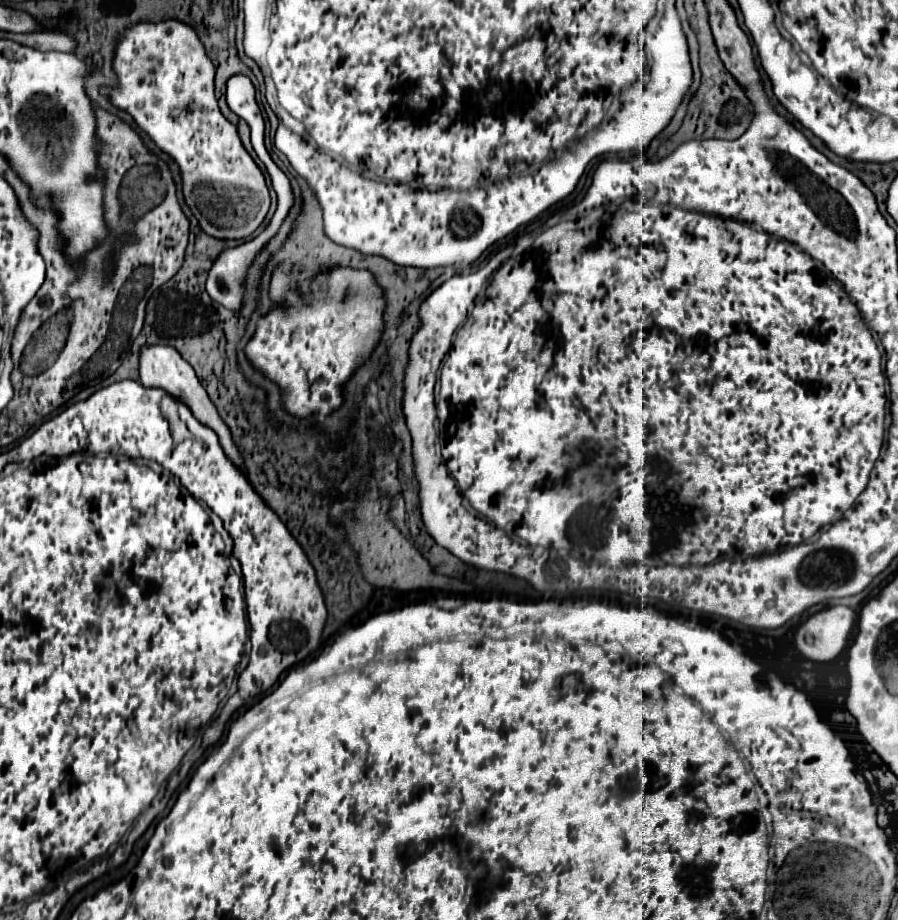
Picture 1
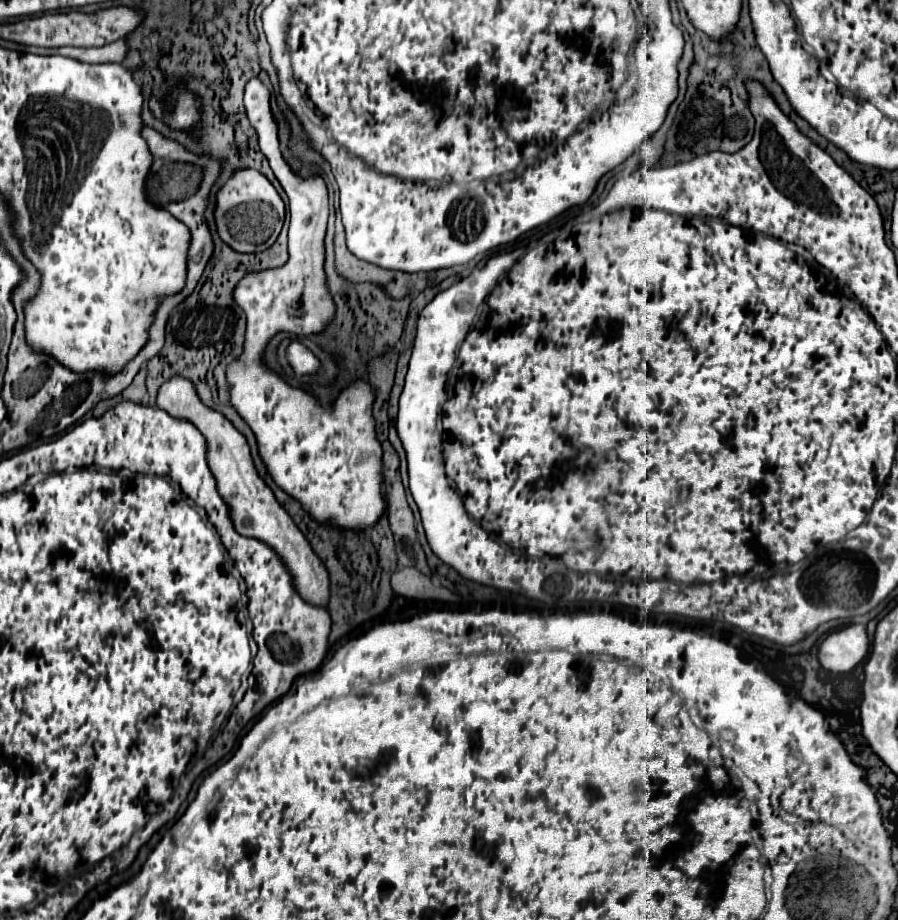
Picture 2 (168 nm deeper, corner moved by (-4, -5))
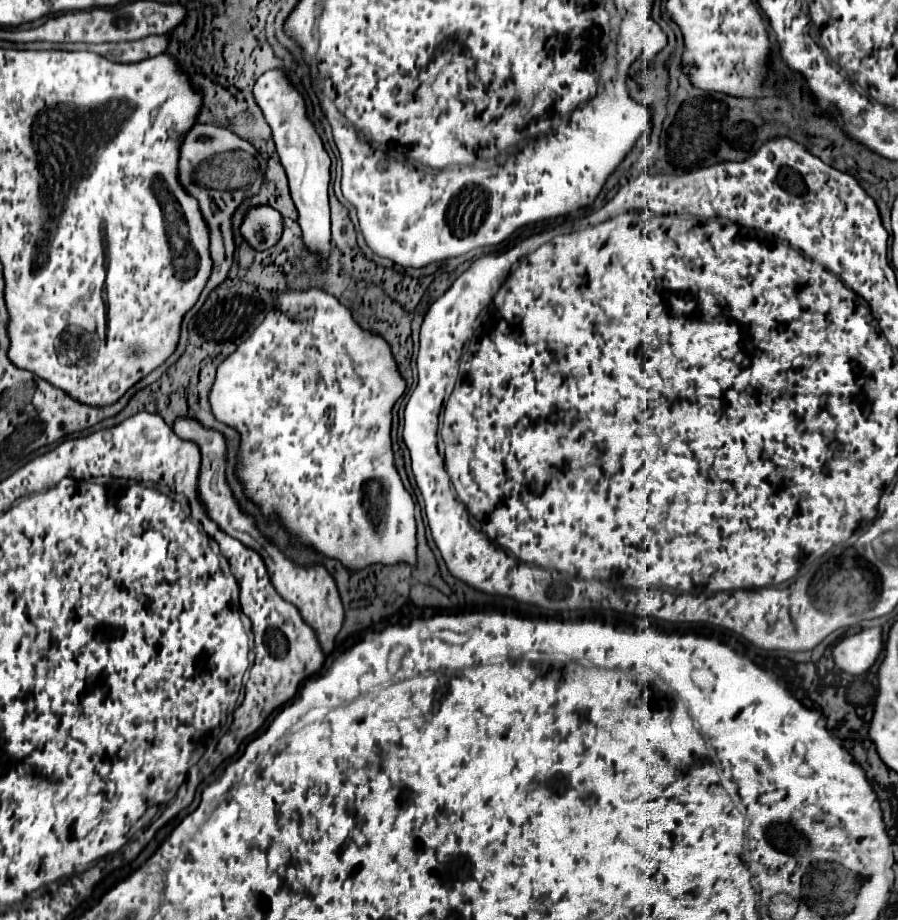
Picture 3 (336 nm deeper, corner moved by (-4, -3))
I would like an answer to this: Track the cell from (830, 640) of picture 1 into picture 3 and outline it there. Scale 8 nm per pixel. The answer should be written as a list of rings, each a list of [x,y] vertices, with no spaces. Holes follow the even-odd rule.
[[[866,628],[854,636],[844,638],[832,650],[834,662],[840,670],[858,676],[874,666],[882,652],[882,628]]]

